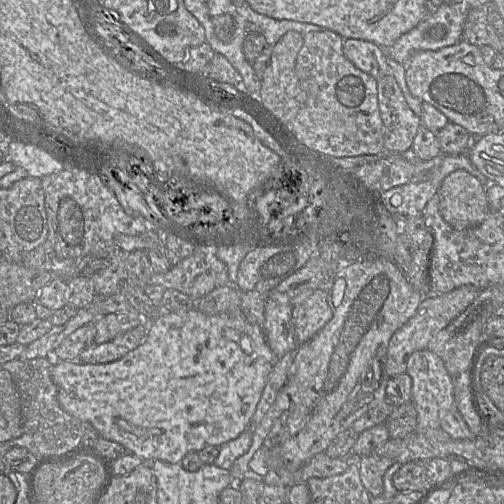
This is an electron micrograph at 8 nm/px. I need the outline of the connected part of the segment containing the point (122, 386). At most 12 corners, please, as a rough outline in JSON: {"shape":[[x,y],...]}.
{"shape":[[163,311],[62,409],[144,461],[248,428],[276,360],[242,317]]}

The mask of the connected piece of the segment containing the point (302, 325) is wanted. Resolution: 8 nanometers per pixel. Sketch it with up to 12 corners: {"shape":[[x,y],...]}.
{"shape":[[315,290],[293,306],[298,346],[333,317],[328,293]]}

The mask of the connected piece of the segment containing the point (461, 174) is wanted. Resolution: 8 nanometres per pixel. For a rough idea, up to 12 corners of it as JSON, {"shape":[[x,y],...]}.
{"shape":[[465,170],[450,173],[437,196],[457,230],[490,213],[486,188]]}

